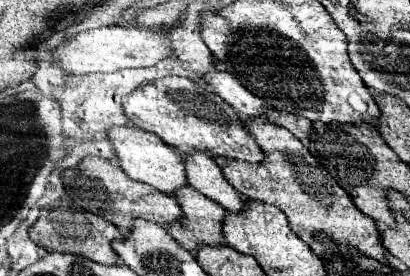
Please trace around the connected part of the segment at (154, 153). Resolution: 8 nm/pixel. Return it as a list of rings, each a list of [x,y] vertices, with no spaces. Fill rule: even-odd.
[[[112,126],[108,130],[108,140],[114,148],[114,154],[116,154],[116,160],[118,160],[120,168],[132,180],[150,184],[164,194],[174,194],[180,186],[186,184],[184,162],[182,162],[180,154],[176,150],[172,150],[172,146],[160,142],[160,138],[156,138],[156,134],[134,128],[134,126]]]

